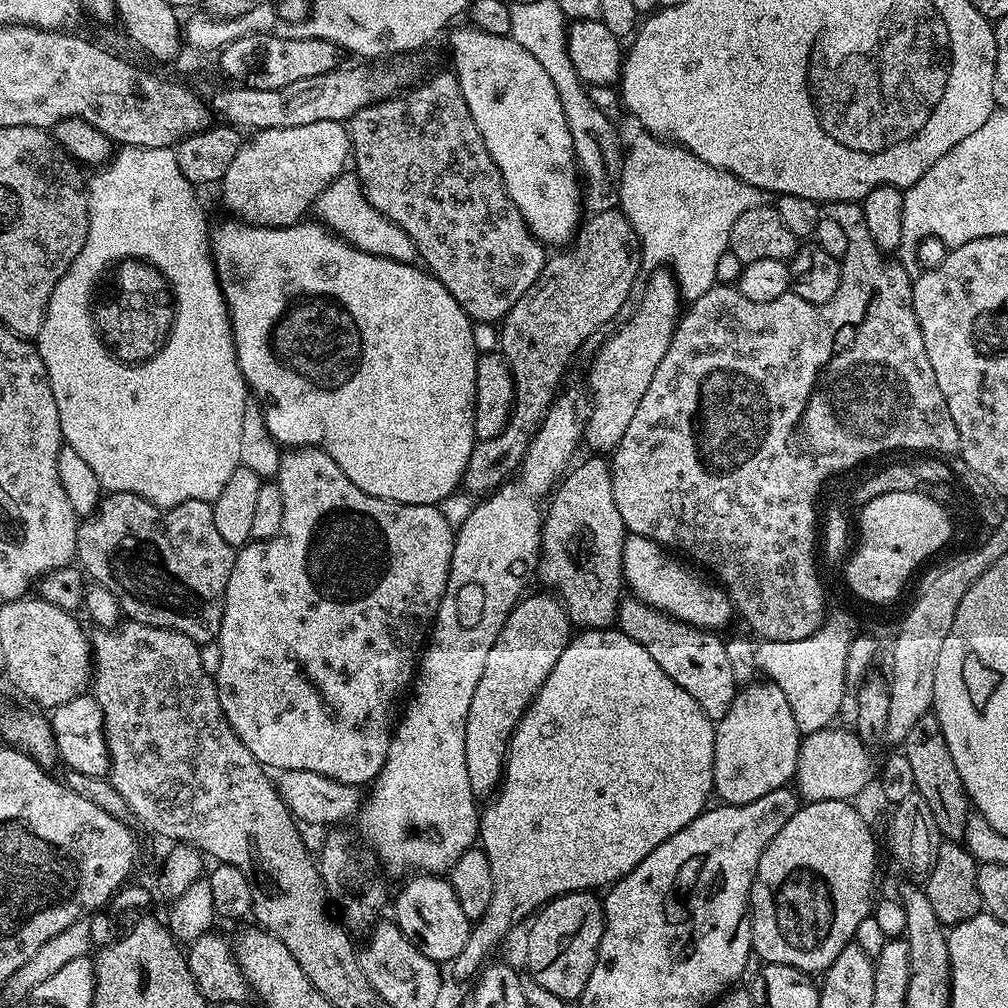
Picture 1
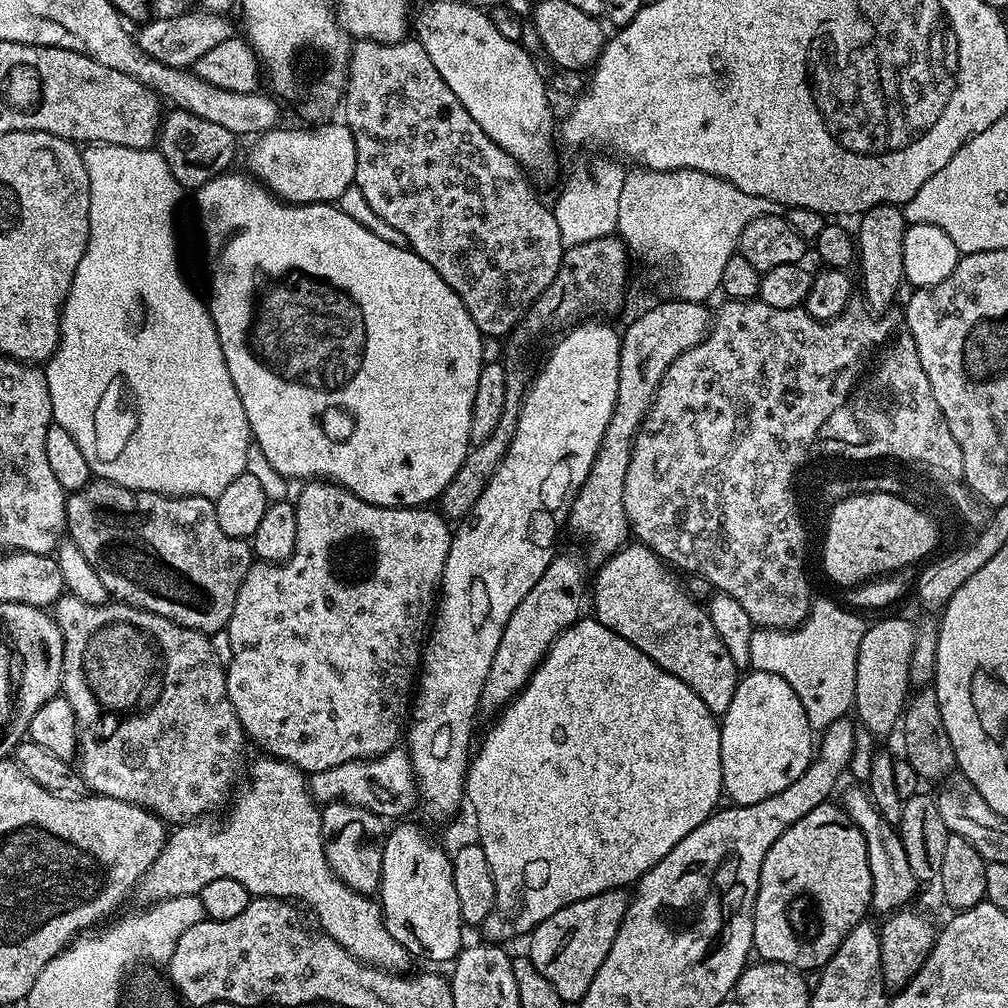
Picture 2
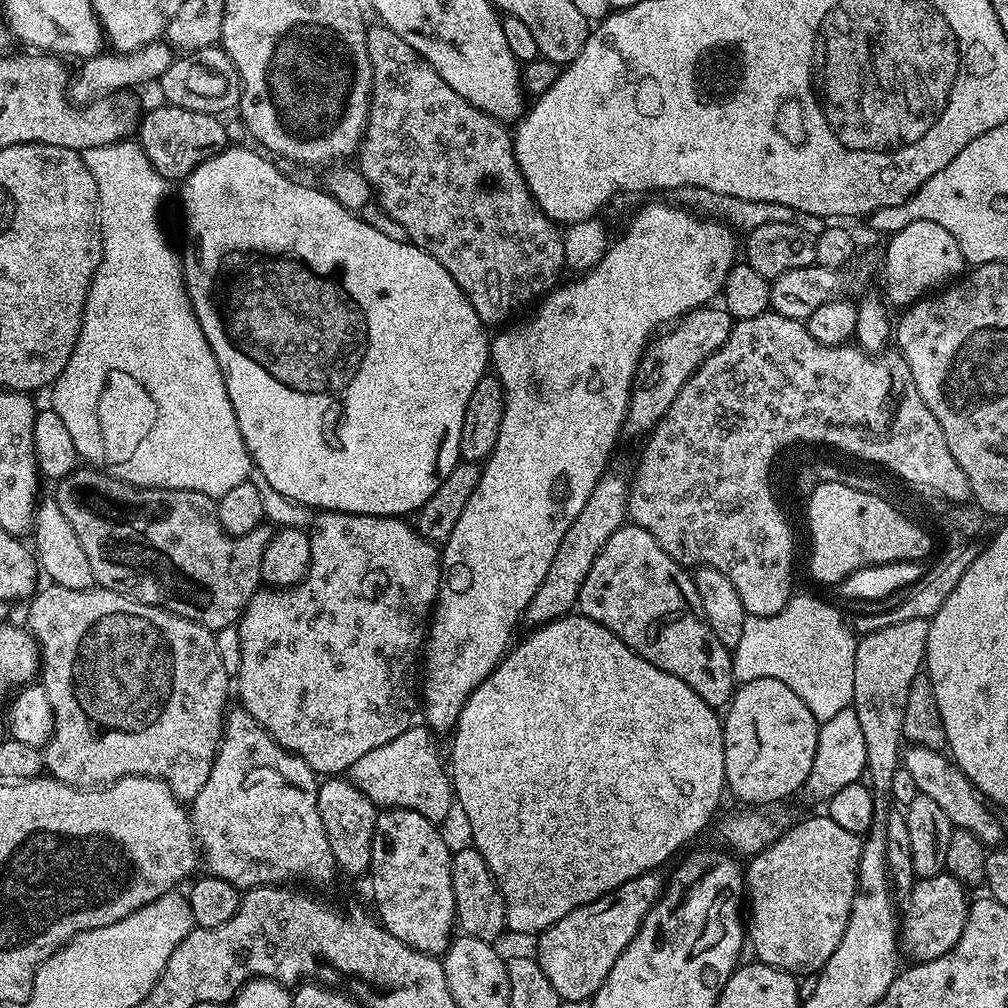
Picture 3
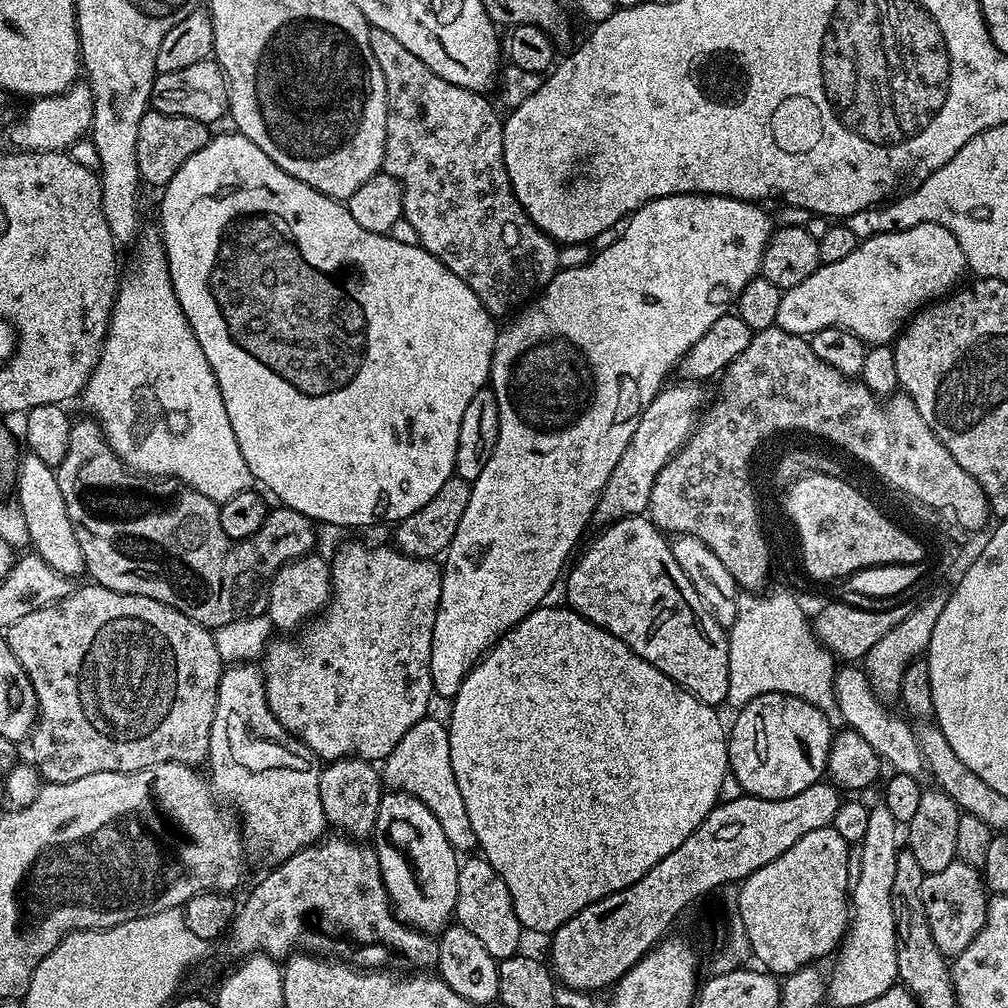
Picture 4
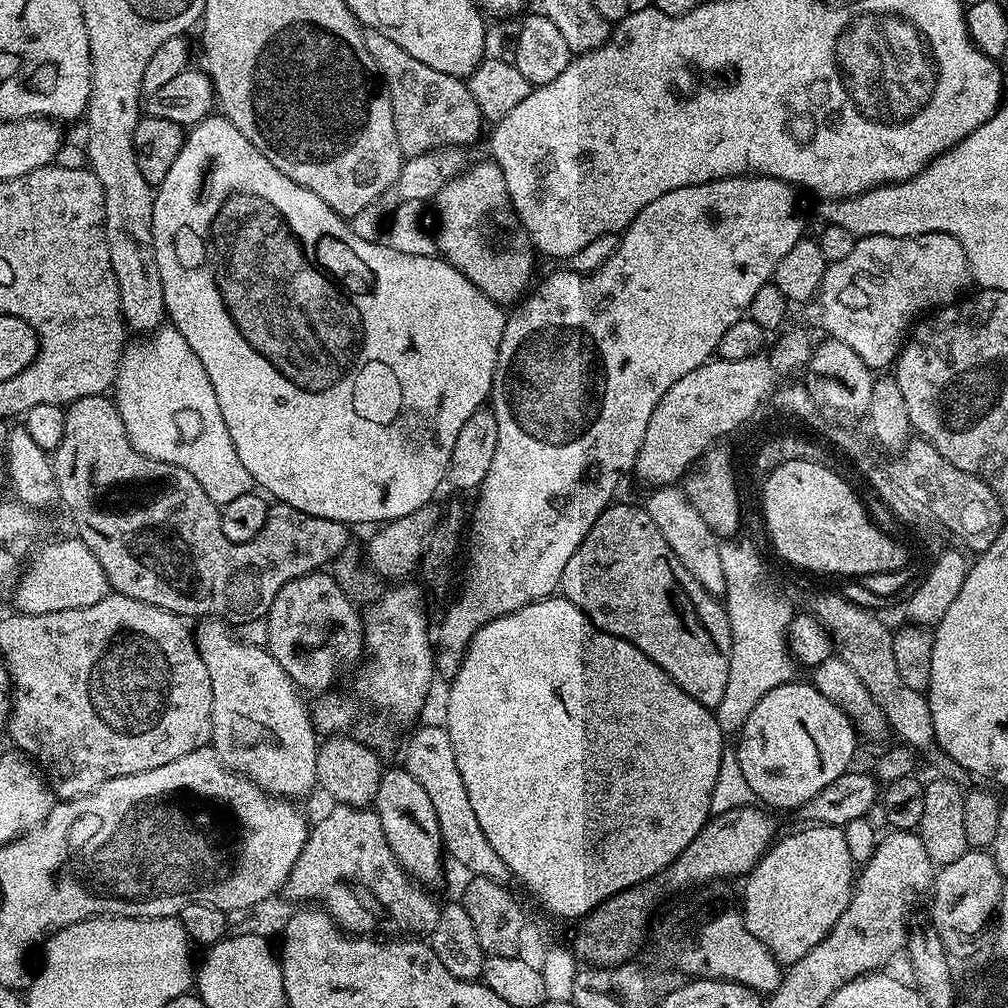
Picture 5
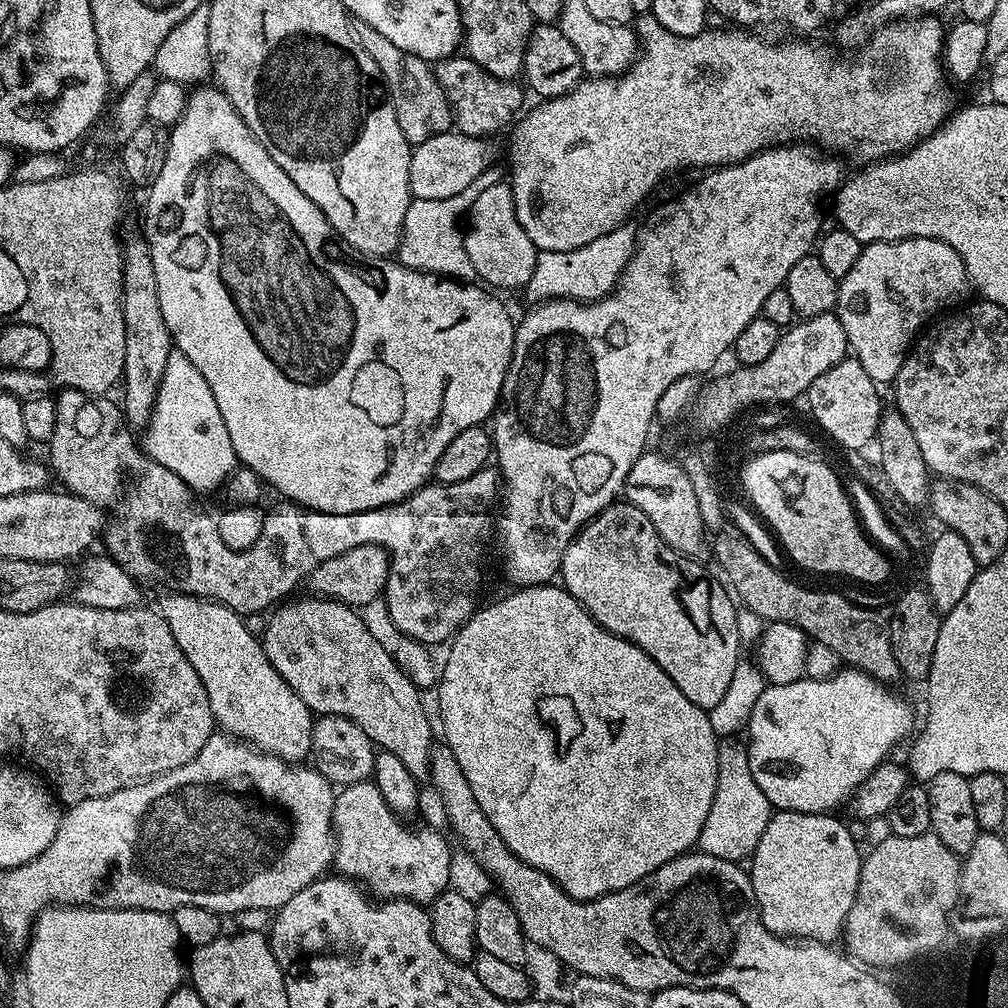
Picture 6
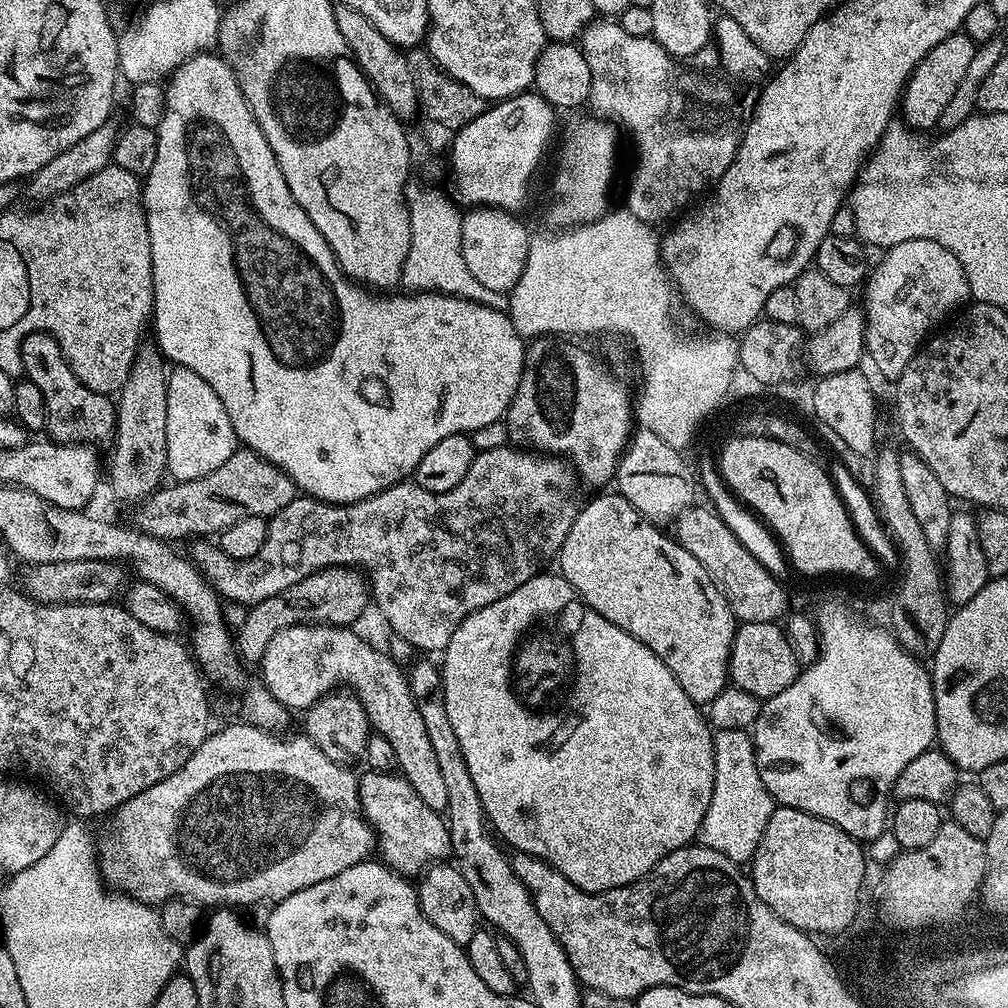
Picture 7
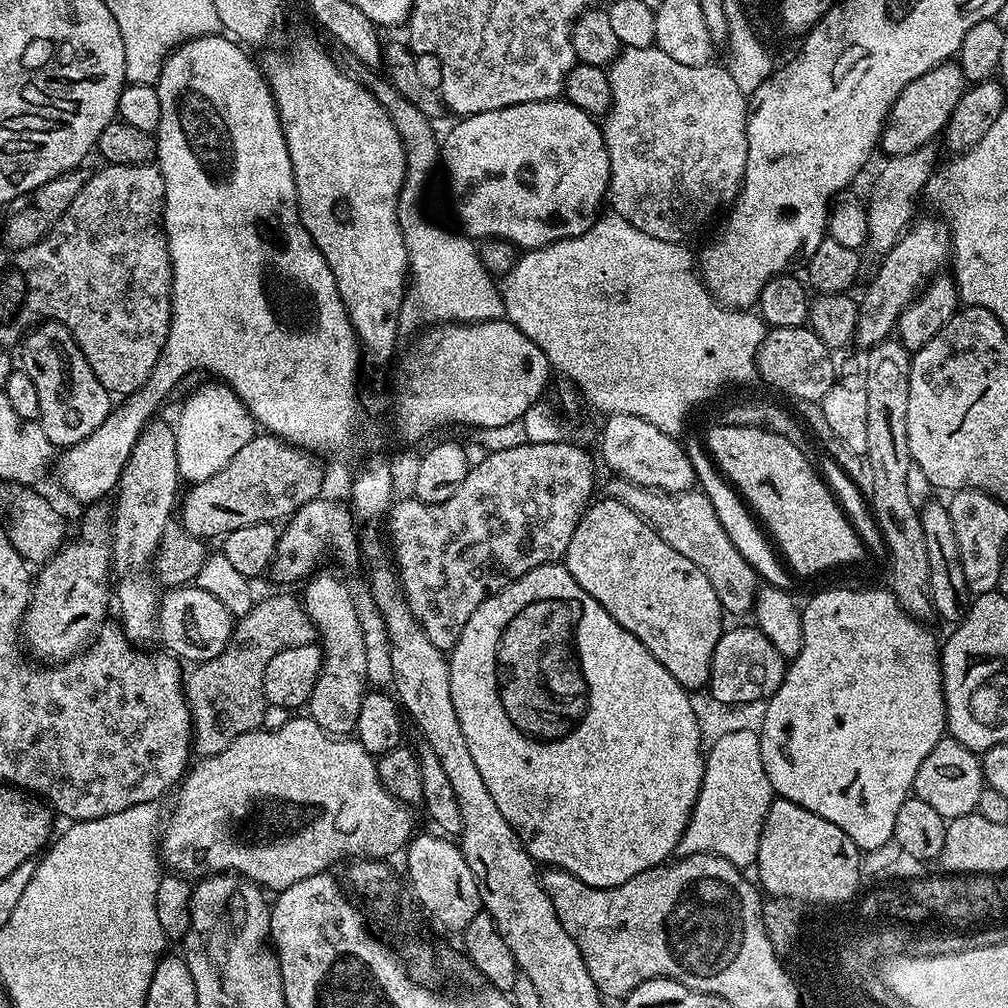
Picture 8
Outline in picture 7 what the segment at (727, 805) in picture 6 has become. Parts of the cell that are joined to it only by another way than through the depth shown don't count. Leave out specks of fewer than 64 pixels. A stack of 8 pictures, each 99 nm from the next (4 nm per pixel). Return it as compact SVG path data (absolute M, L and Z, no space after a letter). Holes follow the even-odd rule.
M716 730L712 745L715 762L714 794L711 795L698 838L705 848L717 850L724 857L744 864L751 861L756 852L776 803L761 780L755 744L747 731Z

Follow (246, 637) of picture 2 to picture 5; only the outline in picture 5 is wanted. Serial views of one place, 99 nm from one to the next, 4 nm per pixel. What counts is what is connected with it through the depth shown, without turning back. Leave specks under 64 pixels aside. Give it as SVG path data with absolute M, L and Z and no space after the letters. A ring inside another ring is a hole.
M400 582L389 592L384 592L362 616L364 623L364 646L367 652L366 659L355 669L356 677L352 680L352 688L356 696L372 712L380 716L360 716L360 708L352 700L344 696L320 694L315 697L316 705L310 708L312 727L320 734L350 734L355 740L362 741L369 746L380 746L387 736L395 734L399 728L407 724L415 725L424 703L428 700L428 691L432 688L432 679L437 679L436 662L434 659L434 640L428 636L428 612L424 609L424 596L412 584Z

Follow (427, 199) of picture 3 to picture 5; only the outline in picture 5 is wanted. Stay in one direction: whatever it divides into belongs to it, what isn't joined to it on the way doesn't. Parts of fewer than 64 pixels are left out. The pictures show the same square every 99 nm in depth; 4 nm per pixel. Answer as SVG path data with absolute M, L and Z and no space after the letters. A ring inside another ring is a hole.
M364 28L363 34L366 50L370 50L370 58L374 58L380 71L386 102L394 114L398 146L405 157L433 152L436 148L469 146L479 138L482 117L478 102L461 77L442 74L442 70L418 62L418 58L406 54L398 42L386 38L386 34L378 30ZM485 158L481 164L476 164L473 168L472 165L465 167L460 175L452 177L441 186L440 192L434 197L435 204L436 216L440 219L440 225L434 228L439 255L447 260L450 266L457 268L463 276L470 278L470 282L474 286L478 286L478 290L482 290L482 294L486 294L486 298L490 298L501 306L509 306L508 304L512 303L515 305L529 291L530 285L533 283L532 256L534 257L534 252L528 246L525 248L498 248L488 237L488 223L491 220L500 224L507 216L510 216L506 178L496 161Z

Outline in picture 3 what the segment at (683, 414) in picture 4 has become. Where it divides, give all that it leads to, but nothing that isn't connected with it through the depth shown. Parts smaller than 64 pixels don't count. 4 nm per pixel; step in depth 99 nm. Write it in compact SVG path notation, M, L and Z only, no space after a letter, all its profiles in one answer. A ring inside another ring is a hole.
M605 471L600 481L594 486L586 506L582 506L582 514L578 514L578 518L574 518L574 522L570 522L570 530L566 530L566 538L562 538L562 542L558 546L558 554L554 554L554 562L550 562L550 570L546 572L546 578L542 580L542 586L538 586L538 594L534 594L534 598L530 598L530 606L526 606L524 611L523 619L525 621L529 620L529 625L548 624L559 618L559 616L569 615L577 607L582 582L586 582L586 574L590 574L590 566L594 566L594 558L598 558L602 546L606 546L606 542L610 542L612 535L618 529L623 528L629 519L629 477L626 478L622 473L612 471Z

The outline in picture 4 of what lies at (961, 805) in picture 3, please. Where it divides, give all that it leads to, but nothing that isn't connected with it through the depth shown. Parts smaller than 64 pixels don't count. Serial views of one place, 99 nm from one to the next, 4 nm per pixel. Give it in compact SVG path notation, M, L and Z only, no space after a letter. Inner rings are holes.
M844 666L835 673L833 678L833 693L836 696L836 712L880 755L881 761L886 762L892 772L901 772L919 777L925 771L924 759L918 750L916 733L913 725L908 725L907 719L899 720L892 712L887 712L879 697L873 694L868 685L868 674L860 666ZM844 668L844 669L842 669ZM884 707L884 708L883 708ZM921 772L921 773L920 773Z

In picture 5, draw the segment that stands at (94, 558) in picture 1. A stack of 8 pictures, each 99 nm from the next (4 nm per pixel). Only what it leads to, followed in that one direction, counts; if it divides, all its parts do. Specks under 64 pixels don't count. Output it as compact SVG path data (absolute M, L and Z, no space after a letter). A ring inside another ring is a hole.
M107 395L78 398L72 404L67 405L64 417L66 418L64 437L52 456L52 465L56 471L56 485L60 491L59 503L64 504L65 510L68 511L68 516L72 519L73 526L76 527L75 535L90 550L90 554L94 554L94 558L98 558L98 562L102 562L102 570L108 579L108 587L113 593L153 604L162 610L173 612L181 618L189 618L188 616L219 618L237 626L248 620L267 617L274 598L278 598L278 590L282 590L282 586L286 586L286 582L323 569L329 562L334 561L343 551L345 545L350 542L349 529L345 525L334 522L330 518L318 518L314 514L294 510L294 506L279 502L273 503L269 507L266 526L262 526L262 530L258 530L258 534L254 534L254 538L250 538L250 542L238 542L237 544L230 542L230 538L226 538L226 534L222 534L220 508L208 497L206 490L202 490L202 486L198 486L198 478L194 478L194 474L190 474L190 470L182 470L182 466L174 466L170 462L158 462L154 458L142 455L130 442L130 438L126 434L126 426L120 417L120 411L116 409L115 403Z

